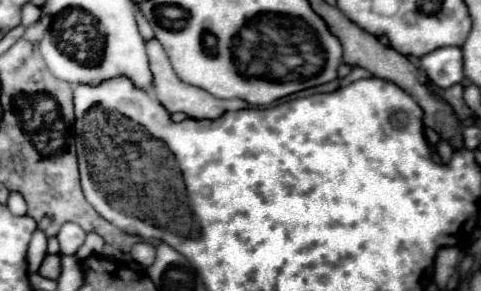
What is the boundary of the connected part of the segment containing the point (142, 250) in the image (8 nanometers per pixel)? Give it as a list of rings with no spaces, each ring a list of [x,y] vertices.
[[[137,242],[131,250],[131,256],[133,256],[133,260],[137,260],[141,266],[147,268],[155,260],[155,246],[147,244],[147,242]]]

